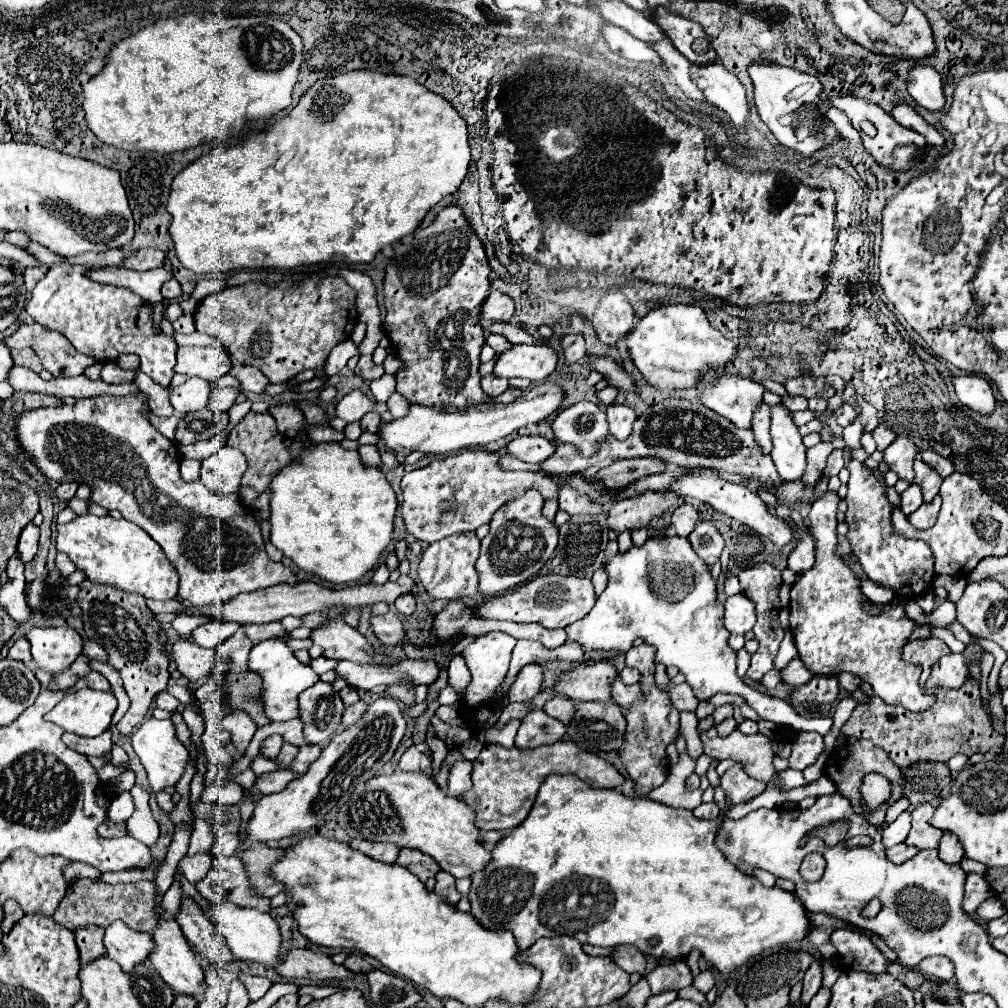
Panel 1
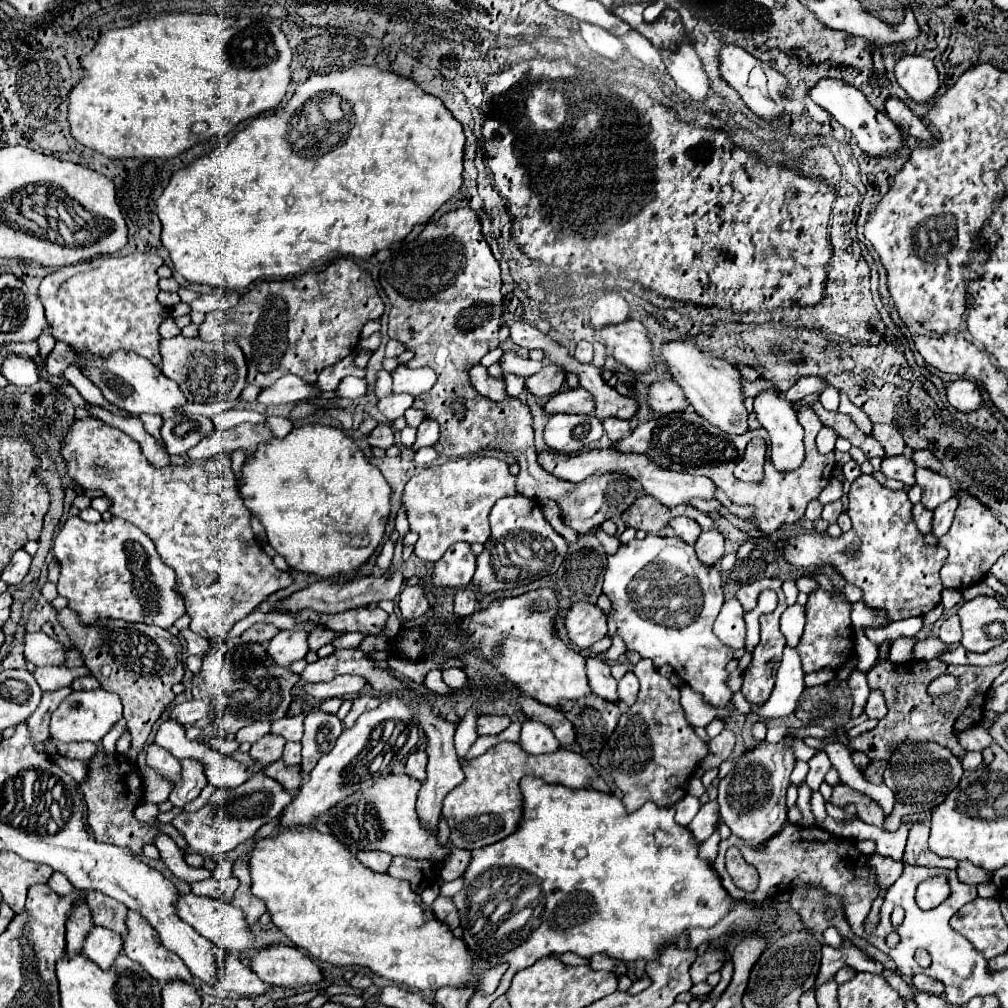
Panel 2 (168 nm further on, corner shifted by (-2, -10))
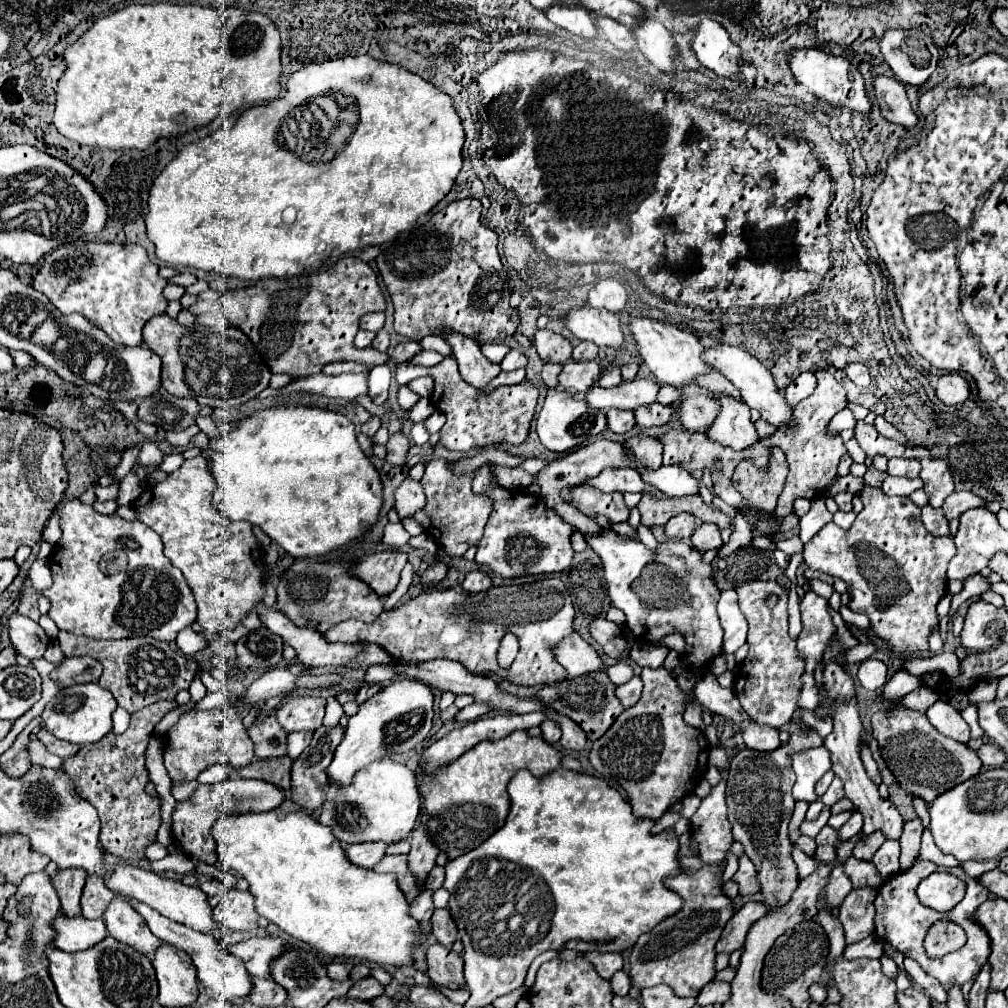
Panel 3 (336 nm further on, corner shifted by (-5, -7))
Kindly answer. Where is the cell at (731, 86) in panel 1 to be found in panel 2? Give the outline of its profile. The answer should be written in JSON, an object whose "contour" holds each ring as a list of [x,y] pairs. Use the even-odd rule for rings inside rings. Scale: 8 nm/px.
{"contour":[[[679,44],[677,52],[663,50],[663,62],[675,84],[695,102],[703,104],[713,94],[711,80],[703,68],[703,62],[689,44]]]}

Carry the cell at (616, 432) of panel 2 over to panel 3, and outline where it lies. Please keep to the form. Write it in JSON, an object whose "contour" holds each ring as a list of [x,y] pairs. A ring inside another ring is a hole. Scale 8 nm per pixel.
{"contour":[[[616,407],[606,411],[606,419],[608,419],[608,429],[618,435],[628,433],[636,425],[634,411],[624,411],[624,409],[616,409]]]}

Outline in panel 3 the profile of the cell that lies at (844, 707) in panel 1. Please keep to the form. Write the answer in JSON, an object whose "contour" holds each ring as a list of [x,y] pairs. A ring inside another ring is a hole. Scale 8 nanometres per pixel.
{"contour":[[[836,777],[834,781],[832,781],[832,785],[828,787],[828,791],[822,795],[822,803],[826,805],[826,807],[832,807],[838,799],[842,799],[844,797],[844,785],[842,785],[842,781]]]}

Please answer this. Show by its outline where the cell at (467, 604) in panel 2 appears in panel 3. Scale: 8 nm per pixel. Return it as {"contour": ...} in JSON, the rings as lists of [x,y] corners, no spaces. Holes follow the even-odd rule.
{"contour":[[[470,571],[462,583],[462,589],[466,593],[478,593],[478,591],[486,591],[492,585],[492,579],[488,573],[484,571]]]}

